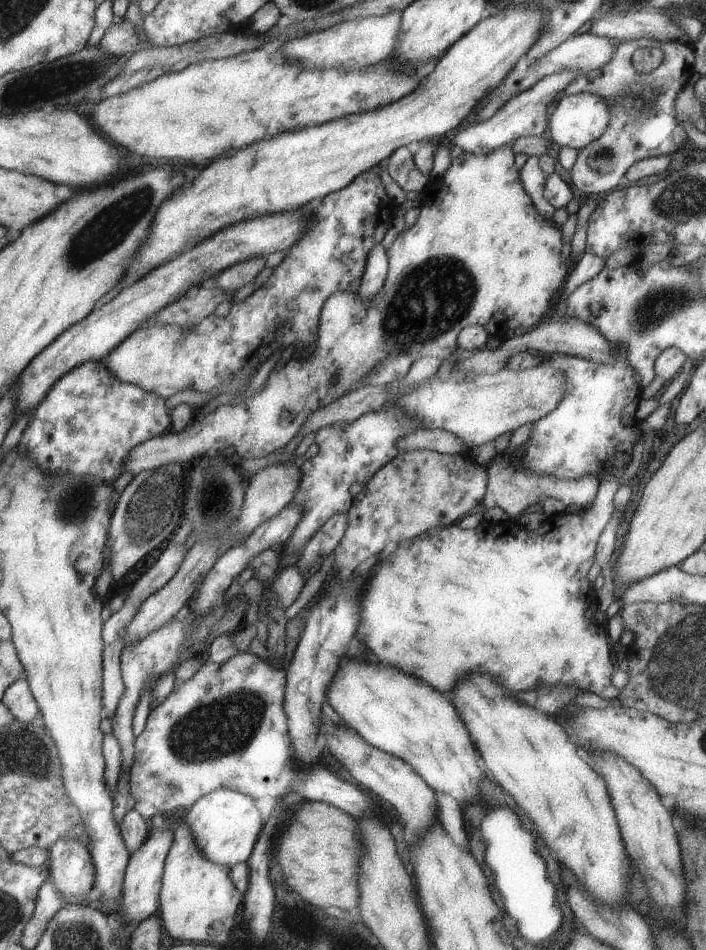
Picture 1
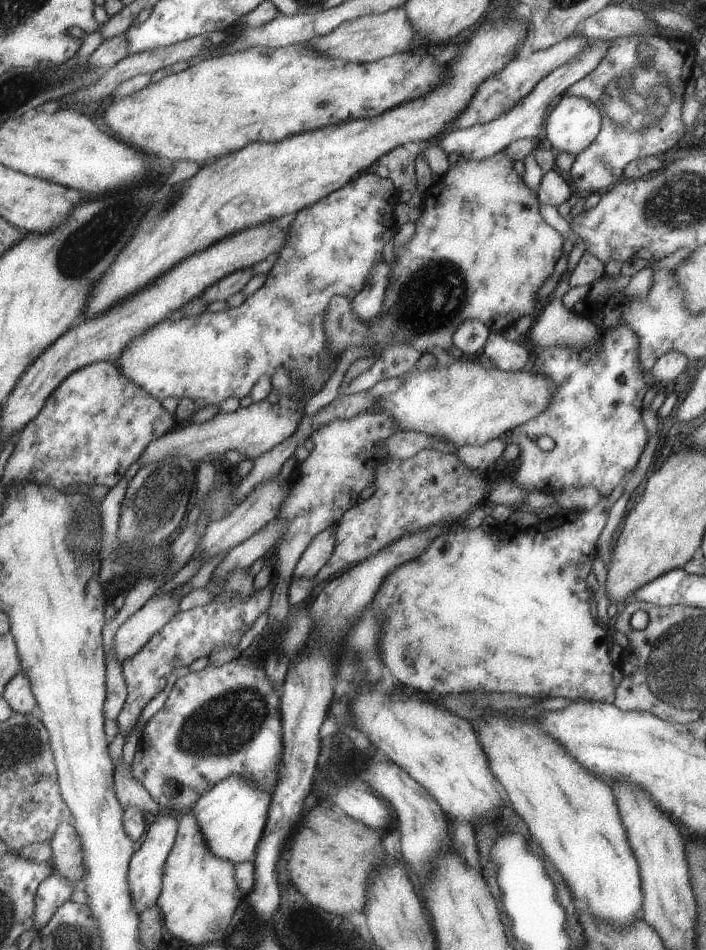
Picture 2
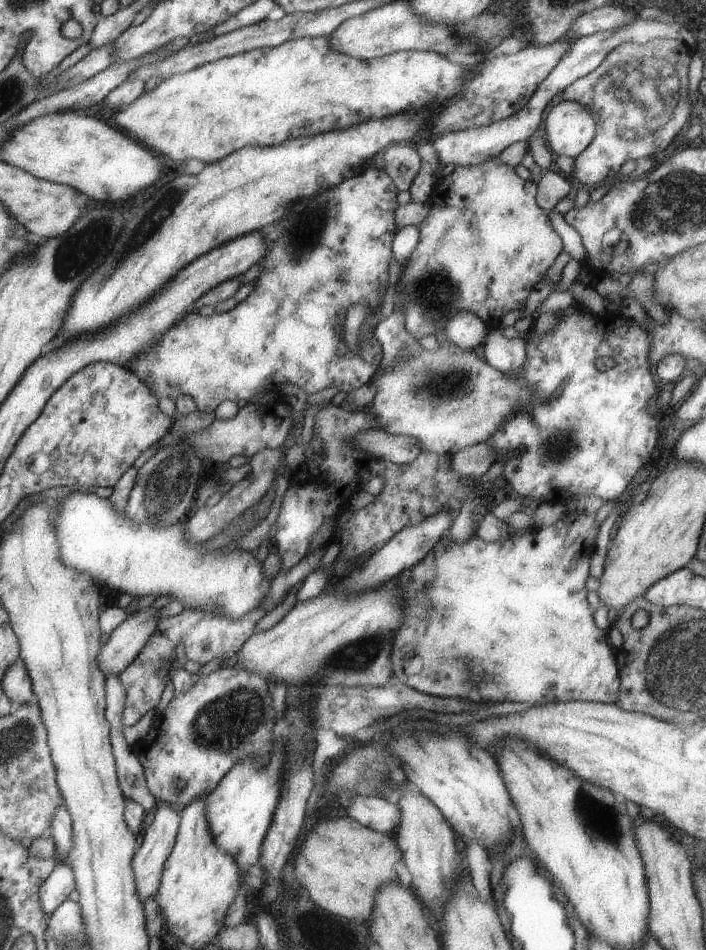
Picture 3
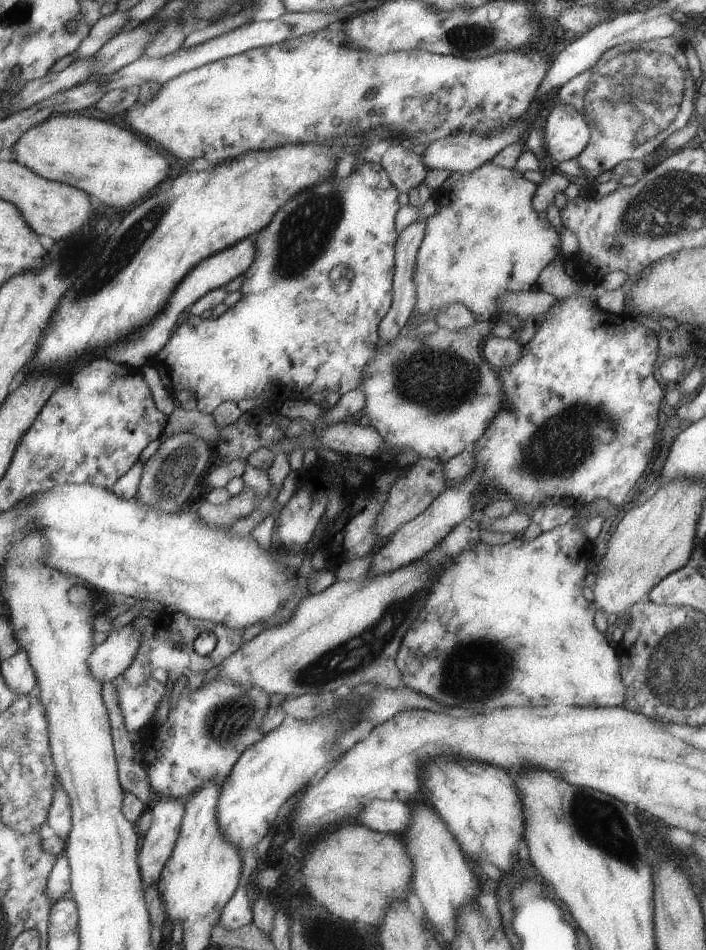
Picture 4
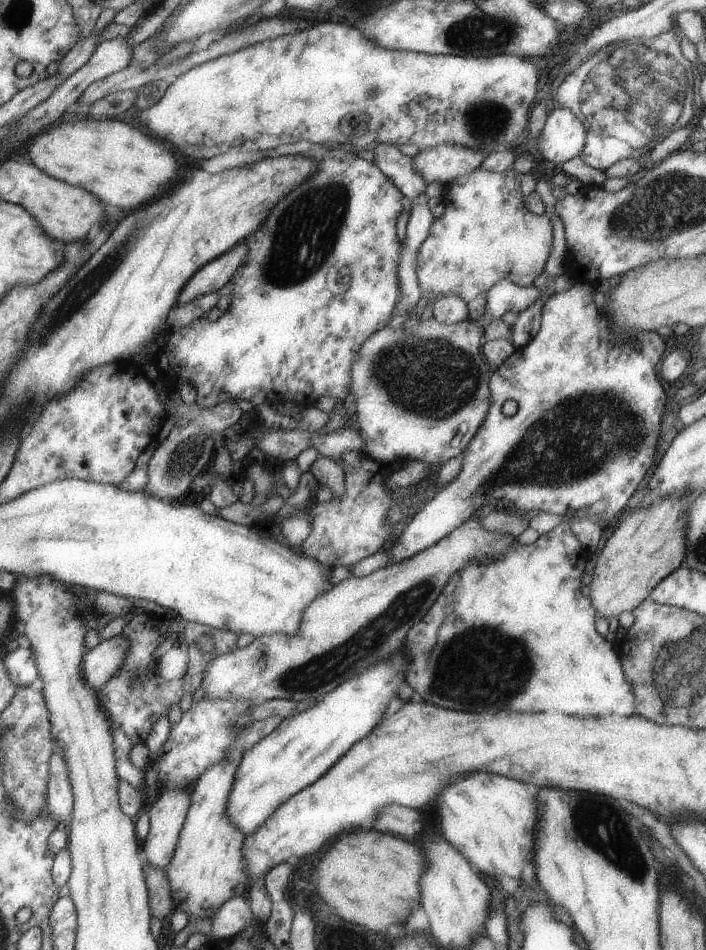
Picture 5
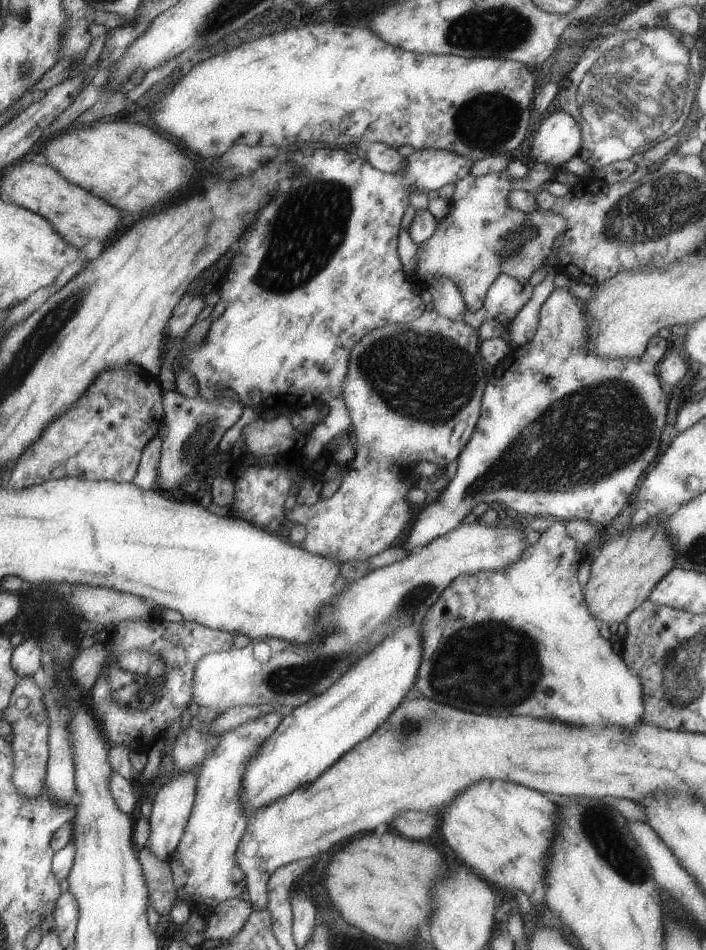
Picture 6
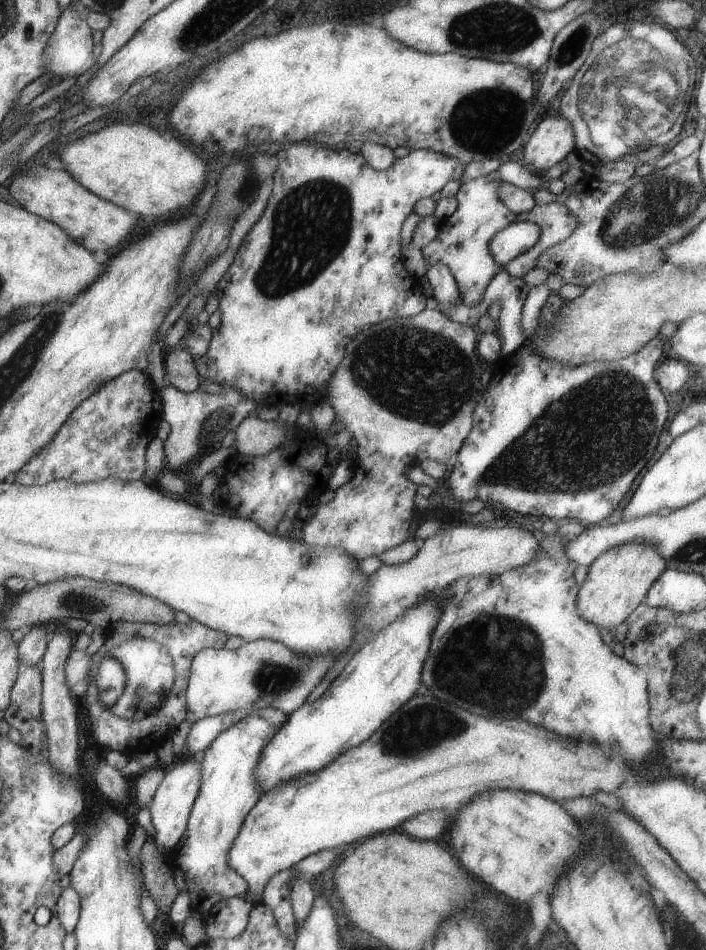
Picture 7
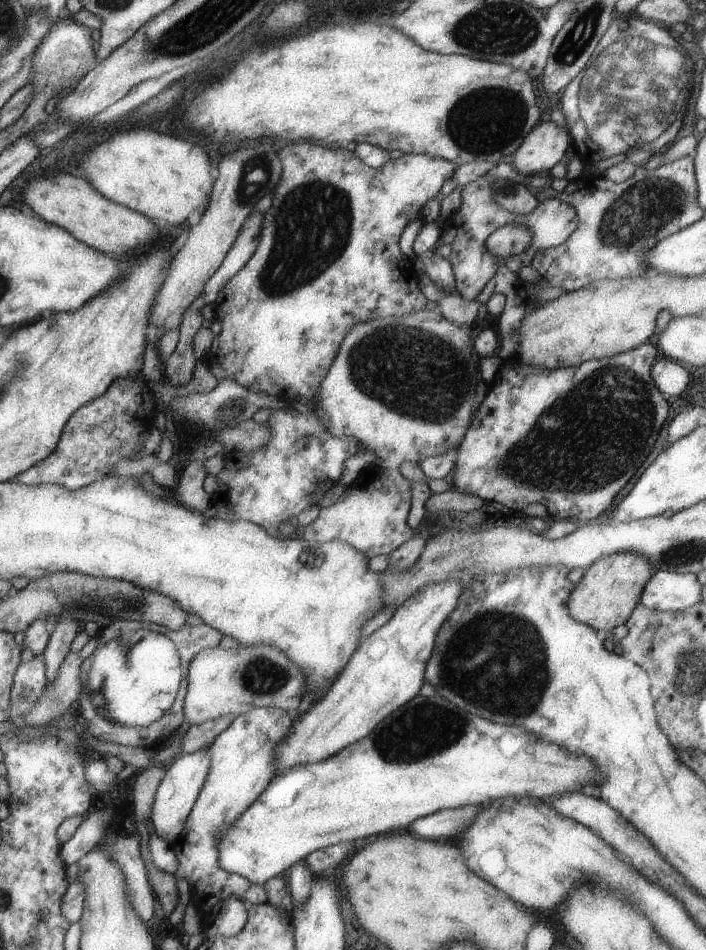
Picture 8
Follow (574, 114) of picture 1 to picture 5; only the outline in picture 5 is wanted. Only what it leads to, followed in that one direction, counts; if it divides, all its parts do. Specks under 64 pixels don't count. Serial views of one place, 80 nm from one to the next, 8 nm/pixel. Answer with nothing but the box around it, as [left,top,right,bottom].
[536,108,585,165]

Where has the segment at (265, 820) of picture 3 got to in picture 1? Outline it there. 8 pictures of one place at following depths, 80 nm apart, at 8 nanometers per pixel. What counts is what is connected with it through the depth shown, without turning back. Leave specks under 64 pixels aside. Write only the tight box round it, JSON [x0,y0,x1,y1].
[185,788,263,869]

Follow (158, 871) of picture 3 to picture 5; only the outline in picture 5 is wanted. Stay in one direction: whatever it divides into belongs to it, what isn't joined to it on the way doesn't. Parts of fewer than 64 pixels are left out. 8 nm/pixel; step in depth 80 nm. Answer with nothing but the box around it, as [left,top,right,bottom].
[141,789,190,869]

